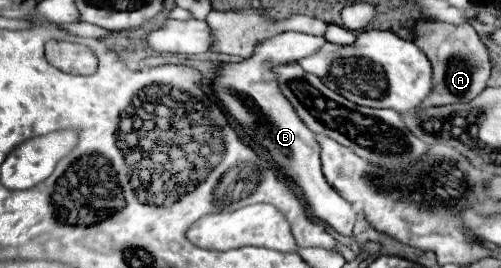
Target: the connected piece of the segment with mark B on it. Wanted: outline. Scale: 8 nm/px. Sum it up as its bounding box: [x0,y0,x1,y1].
[213,32,355,236]

